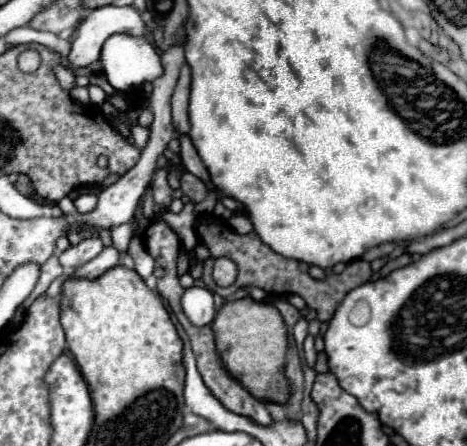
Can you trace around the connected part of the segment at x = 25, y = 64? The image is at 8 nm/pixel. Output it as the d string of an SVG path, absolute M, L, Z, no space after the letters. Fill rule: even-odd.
M25 50L19 56L19 66L23 72L35 72L39 64L41 64L41 56L35 50Z

